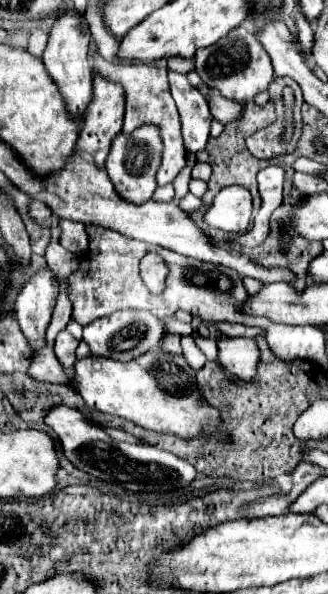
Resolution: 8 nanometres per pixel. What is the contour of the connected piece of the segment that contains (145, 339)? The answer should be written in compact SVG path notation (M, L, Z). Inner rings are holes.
M128 309L120 313L112 313L108 317L100 317L84 327L84 341L90 345L92 355L96 357L110 357L118 361L132 361L132 357L140 357L142 353L160 347L166 337L164 321L152 313Z

